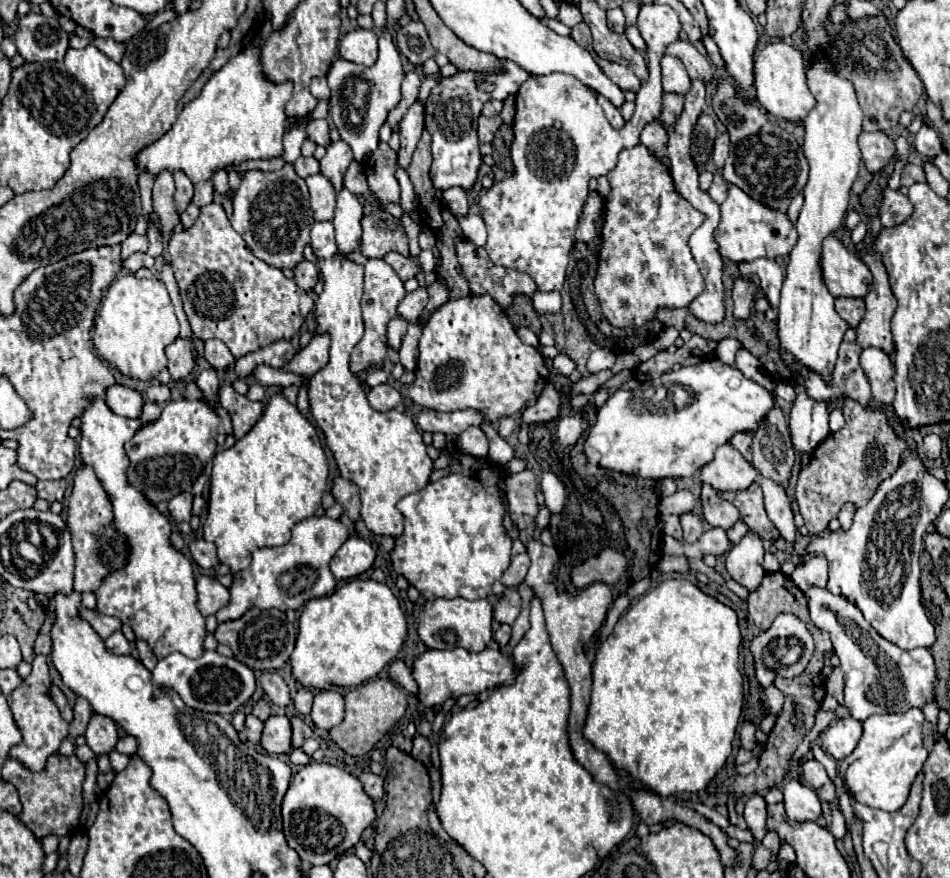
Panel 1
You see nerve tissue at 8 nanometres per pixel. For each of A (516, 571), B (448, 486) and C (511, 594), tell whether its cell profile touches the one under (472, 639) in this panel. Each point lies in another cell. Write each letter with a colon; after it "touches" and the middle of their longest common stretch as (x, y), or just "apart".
A: apart
B: touches (456, 597)
C: touches (492, 614)

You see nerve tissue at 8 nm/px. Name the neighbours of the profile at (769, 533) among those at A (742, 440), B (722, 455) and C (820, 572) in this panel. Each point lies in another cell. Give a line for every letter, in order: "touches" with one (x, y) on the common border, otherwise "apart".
A: apart
B: touches (742, 489)
C: apart

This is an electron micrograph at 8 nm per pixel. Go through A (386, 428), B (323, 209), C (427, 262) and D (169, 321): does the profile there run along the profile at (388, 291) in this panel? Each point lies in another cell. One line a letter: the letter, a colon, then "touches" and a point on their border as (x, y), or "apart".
A: touches (363, 324)
B: apart
C: apart
D: apart

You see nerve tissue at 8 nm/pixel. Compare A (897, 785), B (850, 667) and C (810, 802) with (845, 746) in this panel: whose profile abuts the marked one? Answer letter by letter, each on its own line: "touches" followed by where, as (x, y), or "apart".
A: touches (857, 742)
B: touches (856, 719)
C: apart

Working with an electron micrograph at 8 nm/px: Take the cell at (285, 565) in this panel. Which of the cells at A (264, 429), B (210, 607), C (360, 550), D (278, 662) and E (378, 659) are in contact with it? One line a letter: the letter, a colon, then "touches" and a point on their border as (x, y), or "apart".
A: touches (274, 545)
B: touches (226, 603)
C: touches (332, 557)
D: touches (252, 607)
E: touches (320, 597)

